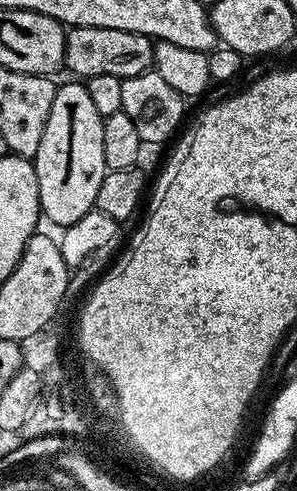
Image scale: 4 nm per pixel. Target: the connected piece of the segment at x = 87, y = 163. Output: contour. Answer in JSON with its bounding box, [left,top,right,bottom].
[33,81,106,229]

